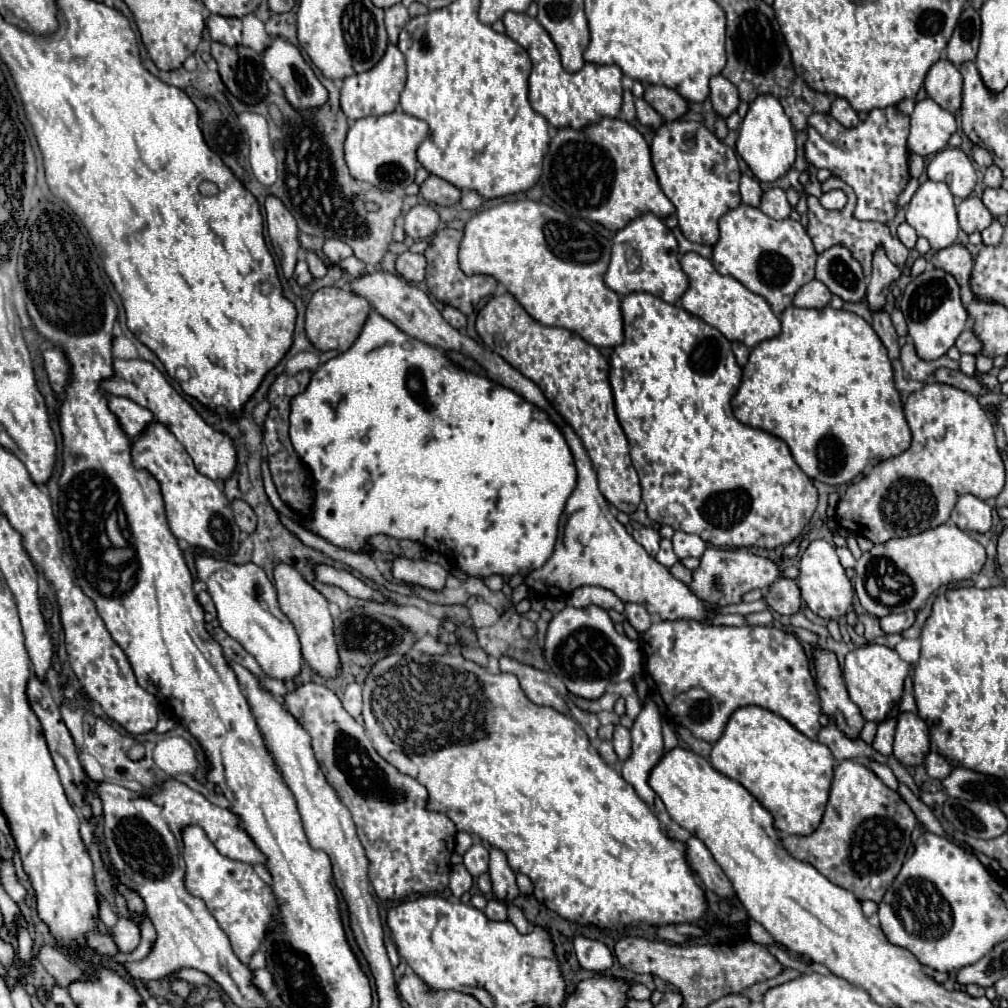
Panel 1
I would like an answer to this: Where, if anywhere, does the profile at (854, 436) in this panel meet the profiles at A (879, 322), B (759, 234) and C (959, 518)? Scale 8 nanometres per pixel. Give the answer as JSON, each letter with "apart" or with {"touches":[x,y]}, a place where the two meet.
{"A":{"touches":[882,342]},"B":{"touches":[784,310]},"C":"apart"}

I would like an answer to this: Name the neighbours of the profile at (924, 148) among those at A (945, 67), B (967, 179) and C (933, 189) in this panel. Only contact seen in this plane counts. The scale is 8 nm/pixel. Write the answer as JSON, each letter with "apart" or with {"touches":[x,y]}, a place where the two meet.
{"A":{"touches":[940,105]},"B":{"touches":[938,151]},"C":"apart"}

